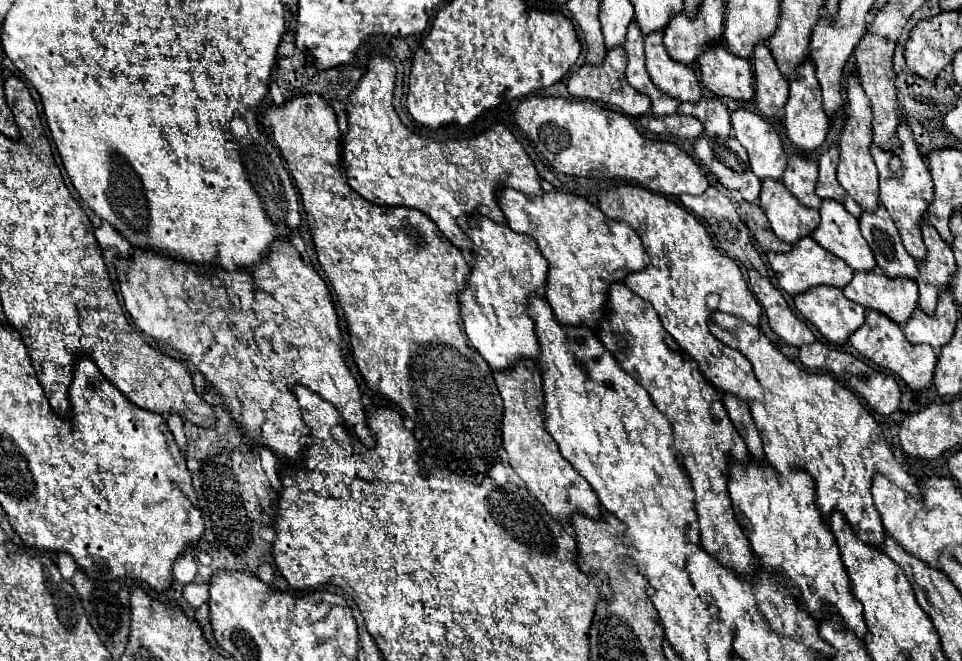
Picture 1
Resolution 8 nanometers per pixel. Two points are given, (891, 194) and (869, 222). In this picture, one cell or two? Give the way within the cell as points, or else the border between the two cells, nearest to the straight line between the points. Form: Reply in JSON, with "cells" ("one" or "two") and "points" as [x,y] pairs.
{"cells":"two","points":[[880,203],[886,207],[890,217],[894,220],[906,251],[917,262]]}

